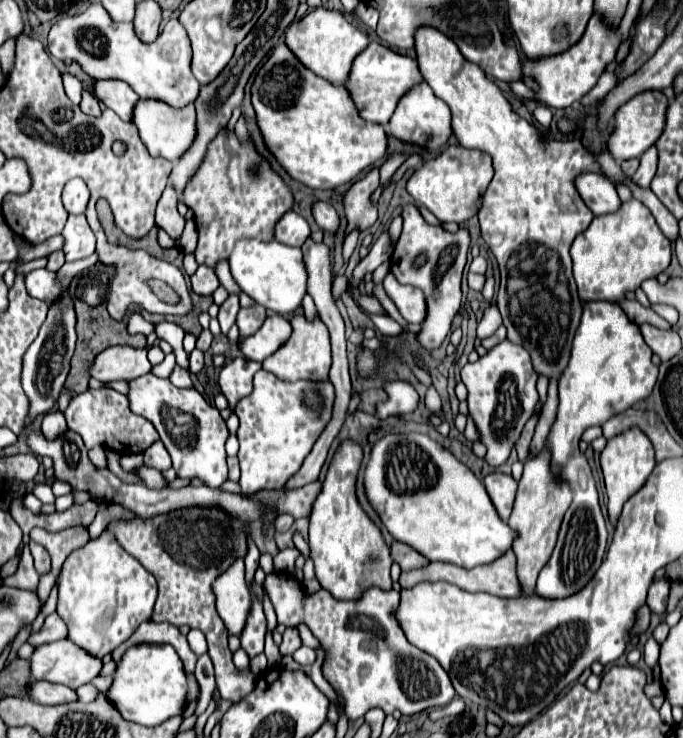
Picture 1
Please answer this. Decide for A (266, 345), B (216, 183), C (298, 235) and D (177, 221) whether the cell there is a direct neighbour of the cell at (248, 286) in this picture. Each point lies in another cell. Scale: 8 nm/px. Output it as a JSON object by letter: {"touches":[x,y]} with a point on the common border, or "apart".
{"A":{"touches":[279,314]},"B":{"touches":[248,238]},"C":{"touches":[287,244]},"D":"apart"}

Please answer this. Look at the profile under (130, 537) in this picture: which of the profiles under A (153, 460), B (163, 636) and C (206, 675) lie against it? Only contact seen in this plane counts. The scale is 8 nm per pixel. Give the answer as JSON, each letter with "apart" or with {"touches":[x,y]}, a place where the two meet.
{"A":"apart","B":{"touches":[165,621]},"C":{"touches":[213,668]}}

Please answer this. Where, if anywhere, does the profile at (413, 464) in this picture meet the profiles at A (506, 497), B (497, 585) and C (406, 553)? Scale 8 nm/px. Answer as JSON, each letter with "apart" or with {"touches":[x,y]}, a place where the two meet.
{"A":{"touches":[492,503]},"B":{"touches":[474,566]},"C":{"touches":[414,548]}}

